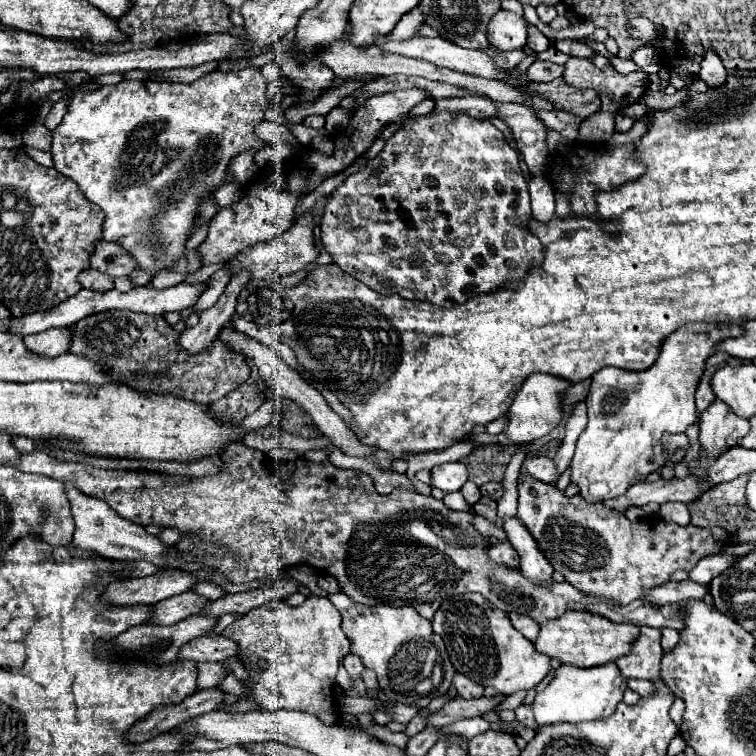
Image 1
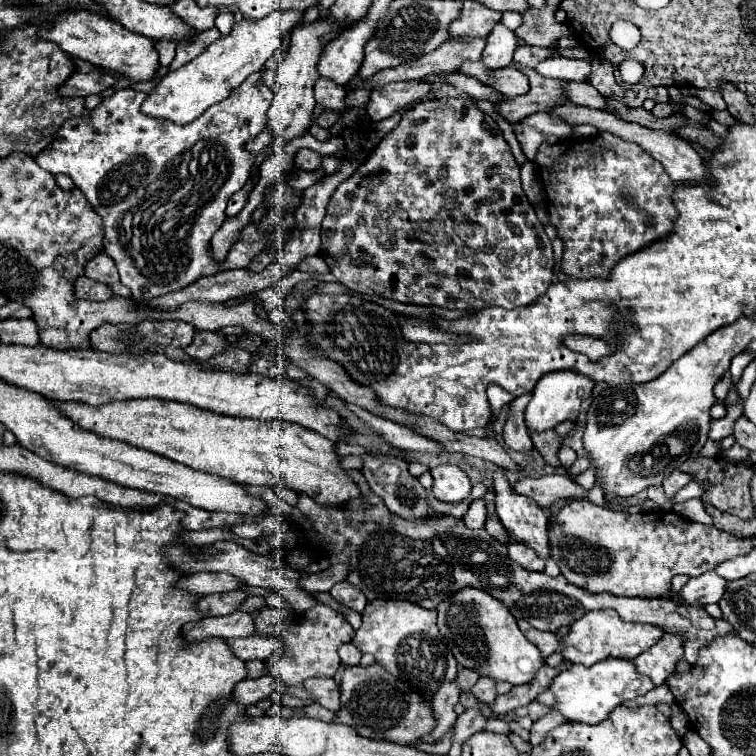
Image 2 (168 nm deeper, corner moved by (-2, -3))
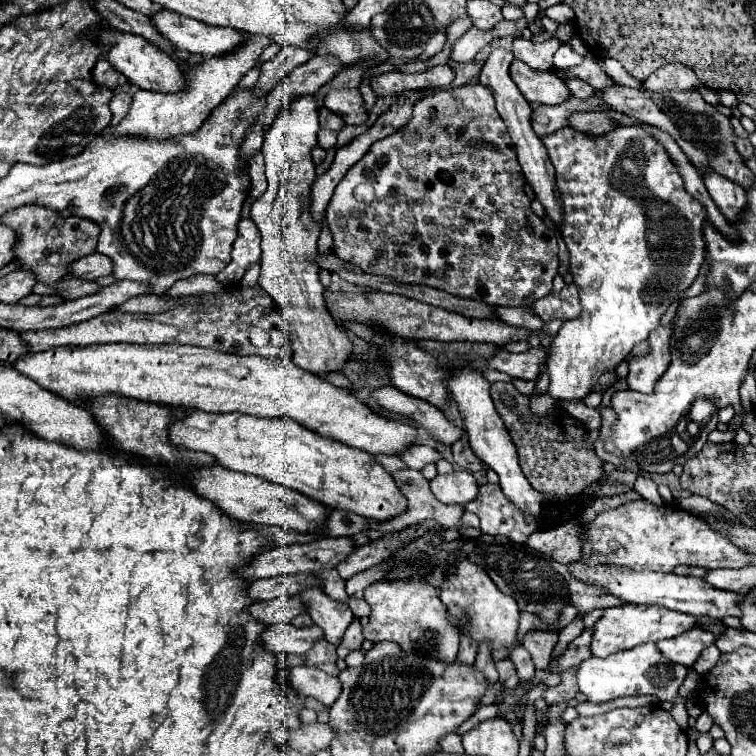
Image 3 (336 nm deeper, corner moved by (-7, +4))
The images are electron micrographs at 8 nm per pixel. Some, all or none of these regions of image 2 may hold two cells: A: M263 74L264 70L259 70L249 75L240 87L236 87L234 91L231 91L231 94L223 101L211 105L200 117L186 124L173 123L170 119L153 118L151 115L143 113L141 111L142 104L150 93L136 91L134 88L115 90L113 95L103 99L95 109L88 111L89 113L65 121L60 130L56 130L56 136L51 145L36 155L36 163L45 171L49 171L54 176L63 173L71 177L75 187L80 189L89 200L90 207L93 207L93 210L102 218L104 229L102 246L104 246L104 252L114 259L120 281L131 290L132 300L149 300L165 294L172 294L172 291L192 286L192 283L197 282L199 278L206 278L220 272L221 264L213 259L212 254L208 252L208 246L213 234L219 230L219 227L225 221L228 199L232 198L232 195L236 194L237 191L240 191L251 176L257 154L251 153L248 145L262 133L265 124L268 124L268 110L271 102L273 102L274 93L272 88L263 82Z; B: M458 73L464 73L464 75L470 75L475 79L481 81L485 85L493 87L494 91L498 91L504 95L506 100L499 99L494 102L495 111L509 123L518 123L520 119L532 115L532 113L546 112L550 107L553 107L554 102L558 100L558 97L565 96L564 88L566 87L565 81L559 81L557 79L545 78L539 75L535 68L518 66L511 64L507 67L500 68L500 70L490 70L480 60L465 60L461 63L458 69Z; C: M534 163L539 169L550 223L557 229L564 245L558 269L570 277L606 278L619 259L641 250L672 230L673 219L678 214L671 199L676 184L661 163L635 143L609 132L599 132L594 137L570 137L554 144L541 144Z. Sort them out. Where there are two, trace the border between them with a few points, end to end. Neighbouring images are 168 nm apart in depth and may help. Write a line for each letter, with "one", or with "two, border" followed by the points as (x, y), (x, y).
A: one
B: two, border (516, 67), (530, 78), (529, 87), (520, 95), (506, 98)
C: one

